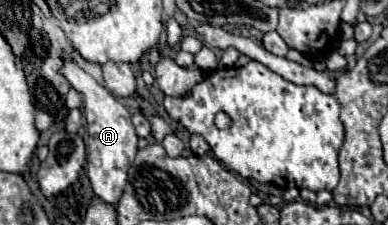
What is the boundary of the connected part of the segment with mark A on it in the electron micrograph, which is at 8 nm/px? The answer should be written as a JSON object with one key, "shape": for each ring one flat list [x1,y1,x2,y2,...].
{"shape":[[64,61,62,75,72,83,76,91,84,95,84,117,88,123,88,177,92,183,92,191,106,203,116,205,122,189,126,185,126,173,132,165,138,151,138,135,132,123,132,115,124,105,120,105,104,85,94,81,88,73,84,73,74,61]]}

